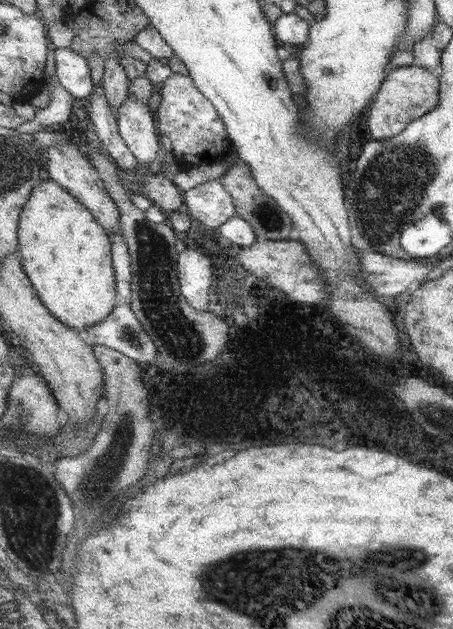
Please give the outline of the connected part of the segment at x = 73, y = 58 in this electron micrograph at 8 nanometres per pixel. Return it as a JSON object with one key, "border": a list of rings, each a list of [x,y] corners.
{"border":[[[71,47],[56,48],[54,53],[60,83],[77,99],[90,97],[94,91],[89,60]]]}

